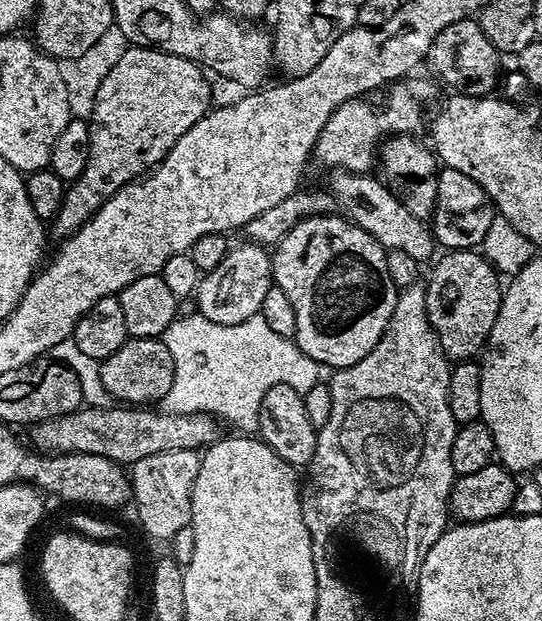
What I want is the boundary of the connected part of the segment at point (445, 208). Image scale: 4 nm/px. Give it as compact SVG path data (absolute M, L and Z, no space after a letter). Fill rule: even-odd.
M444 167L438 174L438 191L436 204L430 216L432 237L441 248L448 251L471 251L479 248L484 242L486 233L490 230L490 221L498 217L498 212L492 205L492 199L466 173L458 173L458 169Z

